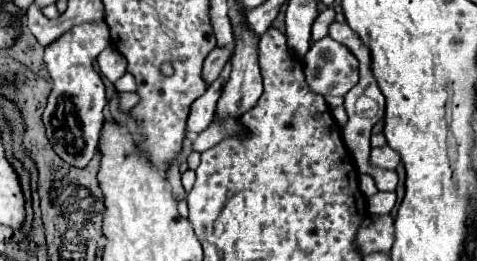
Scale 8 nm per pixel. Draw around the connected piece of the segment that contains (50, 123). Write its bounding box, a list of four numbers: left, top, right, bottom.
[43,22,111,168]

